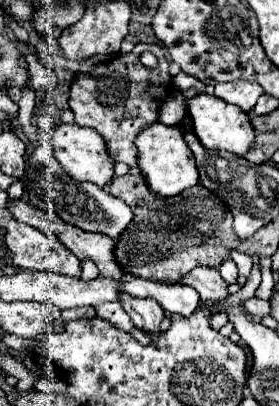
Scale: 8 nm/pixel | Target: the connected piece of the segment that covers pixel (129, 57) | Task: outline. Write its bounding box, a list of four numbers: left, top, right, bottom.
[70,44,172,168]

